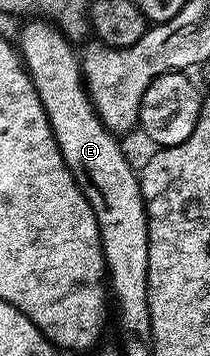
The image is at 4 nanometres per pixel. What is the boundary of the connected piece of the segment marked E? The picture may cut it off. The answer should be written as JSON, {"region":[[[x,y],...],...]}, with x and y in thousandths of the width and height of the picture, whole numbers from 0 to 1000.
{"region":[[[224,59],[119,65],[90,96],[81,138],[205,309],[224,317],[310,461],[338,475],[338,489],[452,598],[471,671],[490,680],[490,730],[519,772],[519,809],[567,834],[567,882],[586,890],[586,916],[633,947],[695,952],[719,933],[700,851],[705,598],[681,581],[662,489],[586,433],[571,390],[452,306],[405,239],[381,154],[357,154],[352,135],[319,121],[300,98],[314,93],[257,59]]]}

